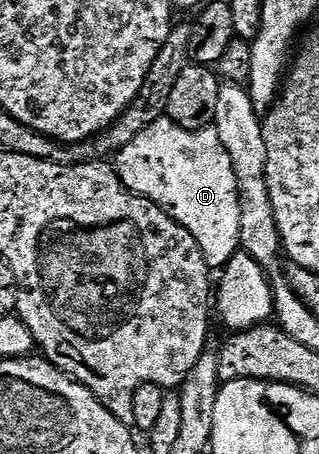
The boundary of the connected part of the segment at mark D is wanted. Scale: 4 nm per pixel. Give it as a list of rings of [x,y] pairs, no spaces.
[[[165,118],[152,122],[116,153],[116,171],[124,187],[160,206],[196,238],[211,269],[222,270],[240,251],[238,179],[232,158],[213,126],[193,132]]]

